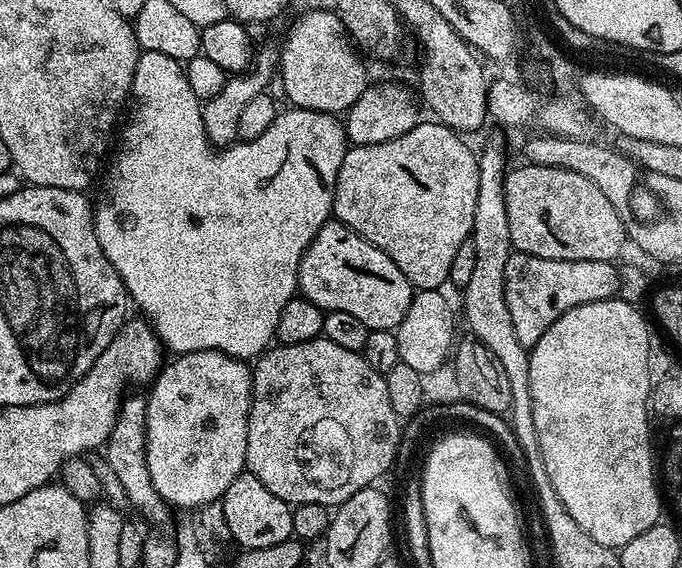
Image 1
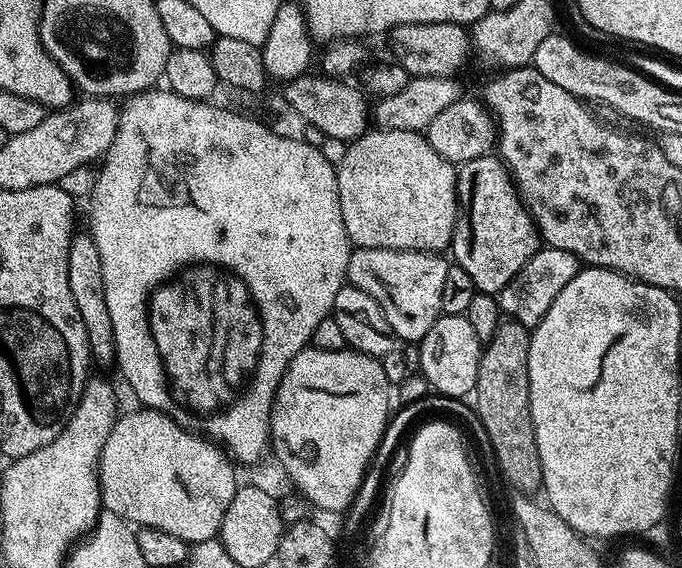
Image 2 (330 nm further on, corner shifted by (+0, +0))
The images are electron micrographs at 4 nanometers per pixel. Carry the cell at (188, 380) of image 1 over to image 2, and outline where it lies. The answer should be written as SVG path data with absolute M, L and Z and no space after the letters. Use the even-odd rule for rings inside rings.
M143 406L137 407L137 412L128 412L117 419L116 425L110 430L110 434L106 438L106 446L102 450L102 458L100 459L100 503L105 509L113 511L122 519L127 520L132 526L141 528L153 528L154 530L166 530L166 534L174 534L178 538L182 538L190 546L200 542L206 542L207 539L217 538L222 526L222 518L226 518L226 510L230 506L230 502L234 498L238 481L236 481L237 465L231 456L219 443L213 442L203 435L197 434L189 429L181 426L178 422L174 422L166 414L162 414L153 408Z

